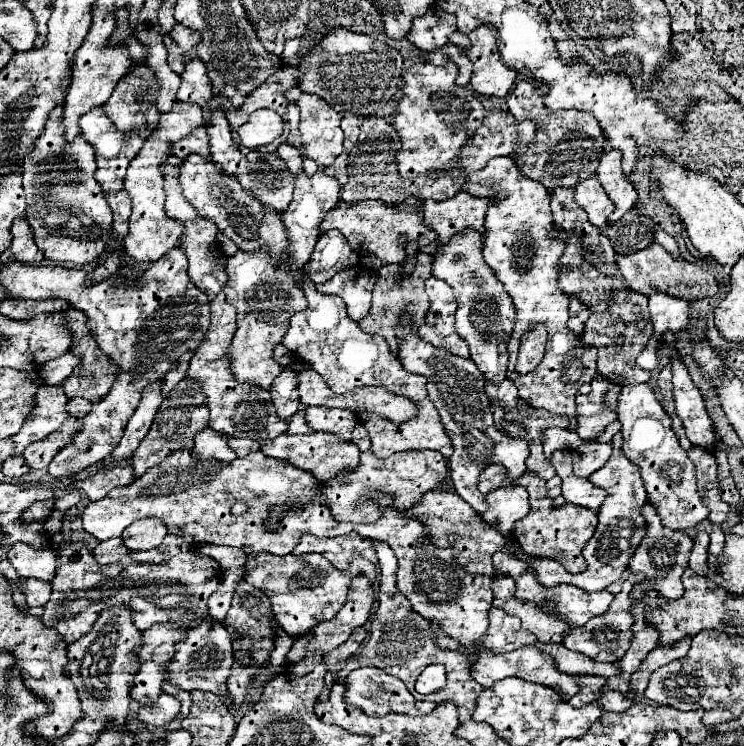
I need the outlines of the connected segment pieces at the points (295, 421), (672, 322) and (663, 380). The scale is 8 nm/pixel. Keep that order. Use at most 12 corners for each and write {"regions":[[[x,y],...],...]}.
{"regions":[[[305,404],[289,420],[289,434],[311,434]],[[669,294],[649,296],[655,338],[689,324],[689,302]],[[665,364],[659,372],[657,386],[661,388],[665,410],[671,416],[673,388],[671,370]]]}

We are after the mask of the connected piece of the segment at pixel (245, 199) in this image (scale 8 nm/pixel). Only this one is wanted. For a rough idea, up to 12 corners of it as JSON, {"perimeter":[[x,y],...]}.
{"perimeter":[[183,158],[199,216],[239,246],[279,258],[285,226],[211,158]]}

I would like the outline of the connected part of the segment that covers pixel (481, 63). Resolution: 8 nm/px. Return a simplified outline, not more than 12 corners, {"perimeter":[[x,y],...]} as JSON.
{"perimeter":[[495,30],[467,50],[471,88],[507,96],[517,80],[495,44]]}

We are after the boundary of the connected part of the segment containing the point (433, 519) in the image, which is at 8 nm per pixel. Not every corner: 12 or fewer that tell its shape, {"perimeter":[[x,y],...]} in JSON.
{"perimeter":[[429,490],[403,518],[453,548],[471,574],[499,576],[493,554],[509,538],[487,528],[455,492]]}

